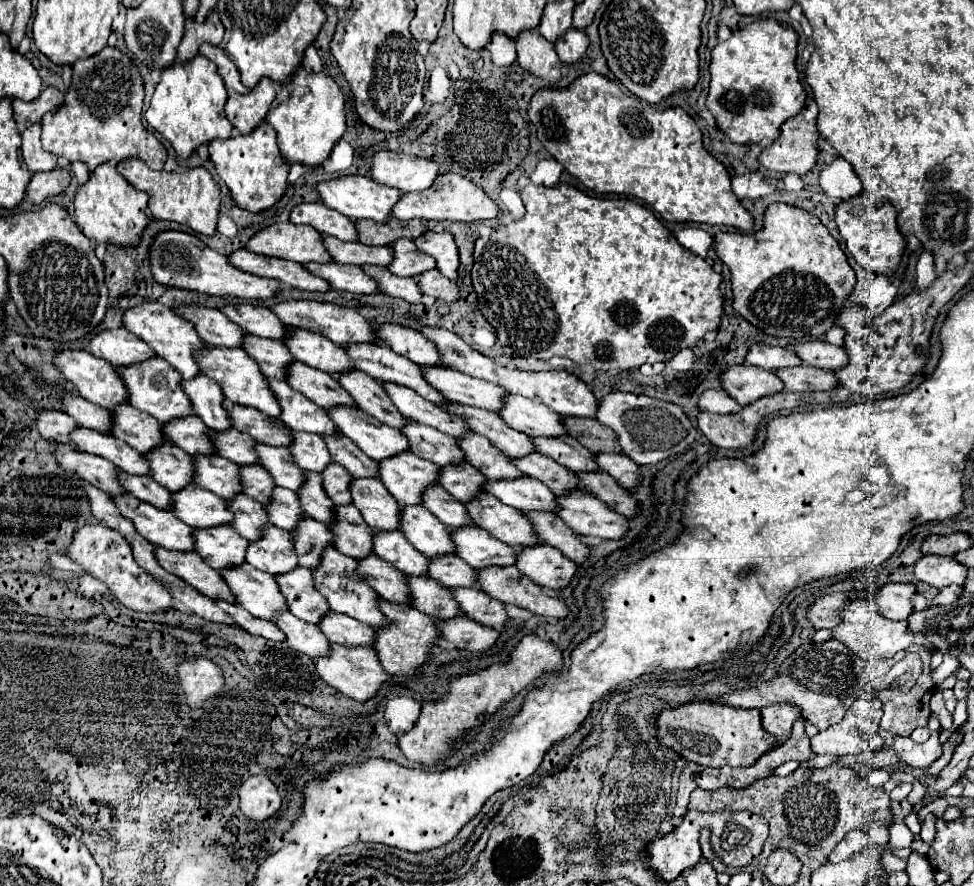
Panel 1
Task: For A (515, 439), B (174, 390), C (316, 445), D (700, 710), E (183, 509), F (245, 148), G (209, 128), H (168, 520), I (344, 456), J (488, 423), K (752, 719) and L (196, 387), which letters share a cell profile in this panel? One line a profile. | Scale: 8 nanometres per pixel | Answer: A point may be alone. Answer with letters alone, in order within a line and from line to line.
A J
B
C
D K
E
F
G
H
I
L

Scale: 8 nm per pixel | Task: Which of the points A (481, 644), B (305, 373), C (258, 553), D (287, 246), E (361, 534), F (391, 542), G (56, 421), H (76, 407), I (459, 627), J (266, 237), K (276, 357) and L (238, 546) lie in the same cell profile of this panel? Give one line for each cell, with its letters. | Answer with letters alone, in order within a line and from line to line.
A I
B
C
D J
E
F
G
H
K
L

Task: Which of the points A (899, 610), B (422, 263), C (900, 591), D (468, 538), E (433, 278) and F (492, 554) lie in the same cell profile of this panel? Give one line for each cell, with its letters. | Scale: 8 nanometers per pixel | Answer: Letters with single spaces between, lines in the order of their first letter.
A C
B
D F
E

